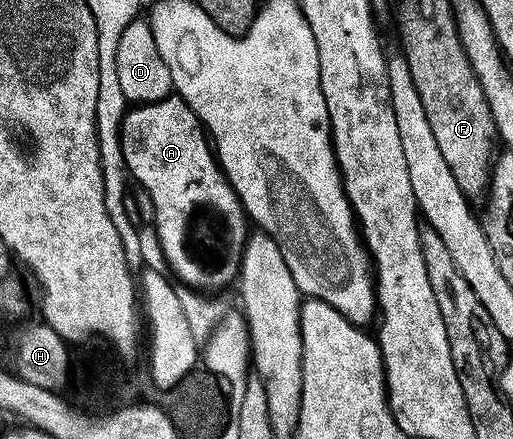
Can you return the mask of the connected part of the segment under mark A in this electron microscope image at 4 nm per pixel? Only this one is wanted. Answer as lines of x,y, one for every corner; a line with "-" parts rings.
169,96
163,102
136,104
124,116
122,128
120,129
120,139
122,140
122,156
124,157
124,163
128,166
129,175
135,179
138,185
146,188
146,192
150,192
150,200
154,200
154,212
156,213
154,227
157,239
160,241
161,252
164,256
167,269
172,269
184,281
183,285
185,287
197,292
218,292
214,290
220,290
223,286
230,285
231,282
233,285
237,281
240,272
240,262
244,259
244,246
248,243
248,235
250,233
250,219
244,213
244,206
240,203
239,196
237,196
234,188
228,183
228,177
220,169
220,164
216,160
213,147
210,145
210,138
206,133
206,127
200,121
199,116
178,96

